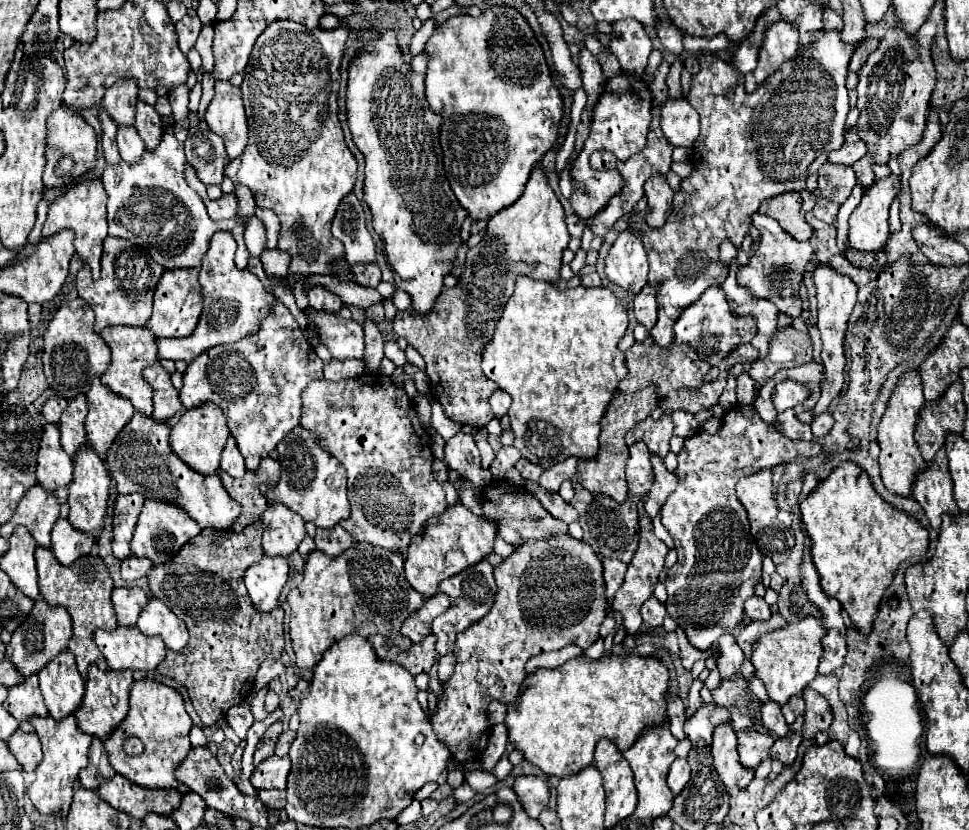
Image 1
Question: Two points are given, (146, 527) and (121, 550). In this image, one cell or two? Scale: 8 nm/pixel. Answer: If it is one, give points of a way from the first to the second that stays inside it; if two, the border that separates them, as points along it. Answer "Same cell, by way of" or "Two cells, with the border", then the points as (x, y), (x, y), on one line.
Two cells, with the border (132, 555), (130, 543), (135, 531), (135, 526), (137, 525), (139, 519), (139, 514), (143, 509), (146, 499)

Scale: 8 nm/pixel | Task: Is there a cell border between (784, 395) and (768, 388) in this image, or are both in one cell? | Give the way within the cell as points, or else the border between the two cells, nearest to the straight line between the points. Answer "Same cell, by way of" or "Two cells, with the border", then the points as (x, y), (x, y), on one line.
Two cells, with the border (773, 404), (772, 396), (775, 386), (784, 379), (795, 379), (808, 385), (811, 389), (811, 397), (803, 403)

